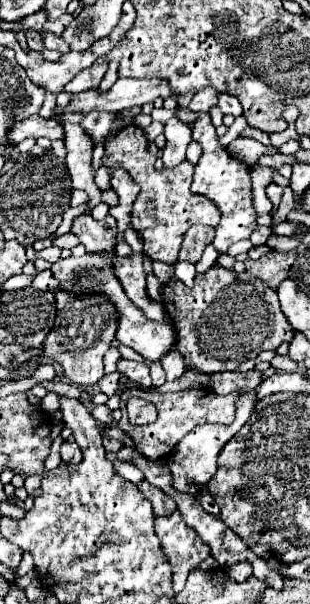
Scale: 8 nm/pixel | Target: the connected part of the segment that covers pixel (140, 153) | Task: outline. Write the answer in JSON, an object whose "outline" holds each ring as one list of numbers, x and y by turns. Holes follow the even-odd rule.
{"outline":[[135,125,123,127,105,145,103,165,115,165,115,163,123,165,129,171,129,175,133,177,133,181,141,187,141,191,133,203,131,227,141,233,141,237,145,241,145,249,143,249,145,255,149,255,151,259,163,261,163,263,175,263,183,233,191,225,197,225,197,223,215,227,219,223,219,207,205,195,191,193,189,187,191,187,195,167,193,167,193,163,189,163,189,159,185,159,181,165,169,169,169,175,167,175,167,171,155,171,153,161,155,161,155,155,149,153,149,149,147,149,147,137],[149,199,155,203,155,219,145,215,145,203]]}

